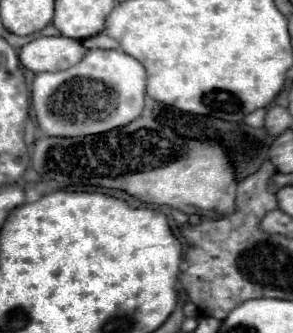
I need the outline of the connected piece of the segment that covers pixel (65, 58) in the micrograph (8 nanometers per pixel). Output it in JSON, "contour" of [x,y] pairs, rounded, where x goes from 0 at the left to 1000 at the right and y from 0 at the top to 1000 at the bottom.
{"contour":[[[198,105],[198,111],[130,111],[89,129],[68,147],[61,177],[89,207],[143,219],[143,213],[232,207],[259,195],[287,165],[294,147],[280,141],[273,123]]]}

